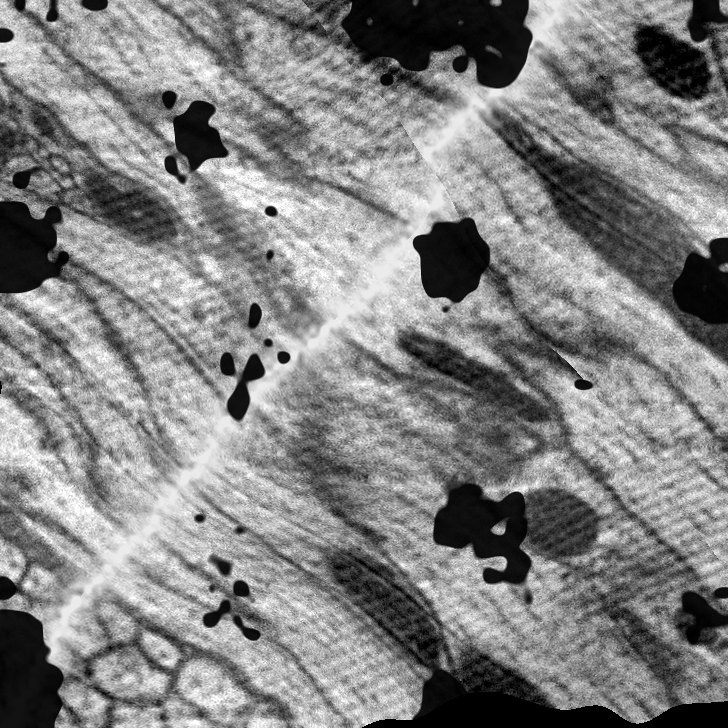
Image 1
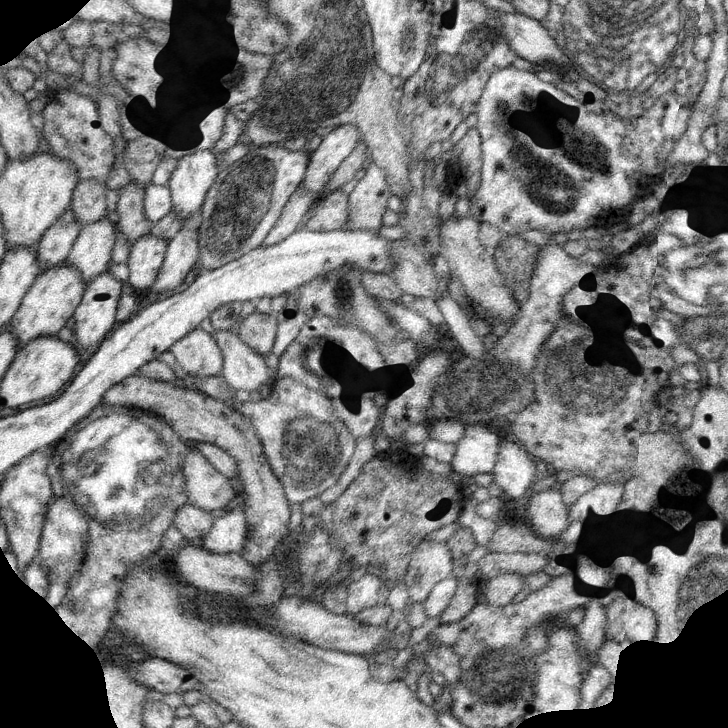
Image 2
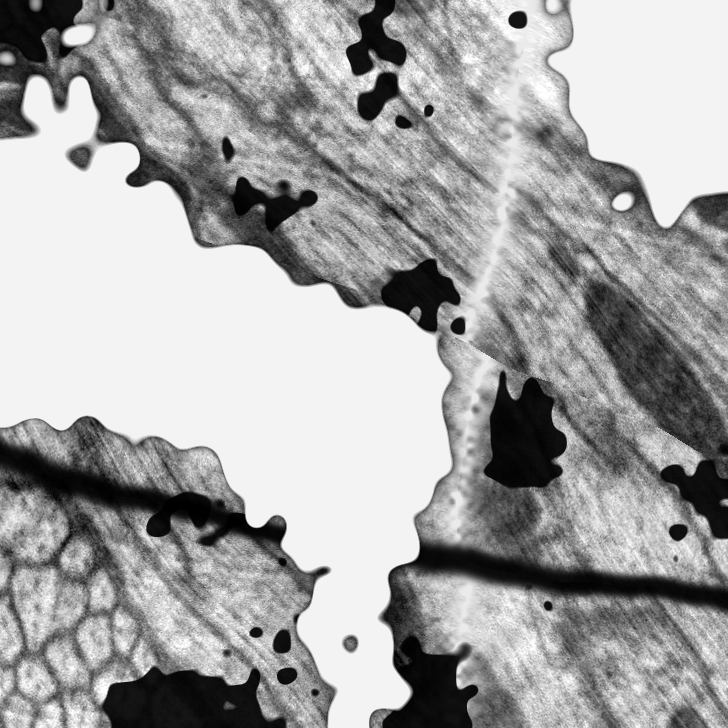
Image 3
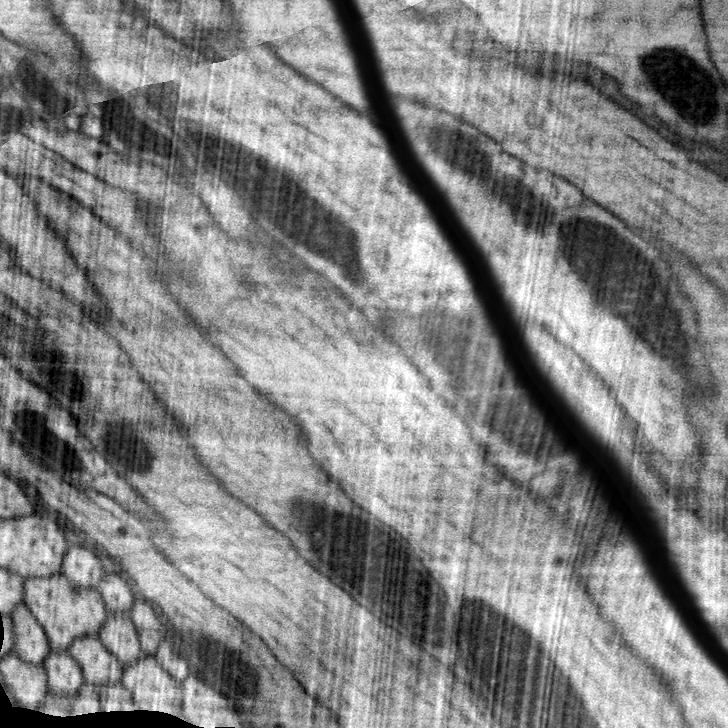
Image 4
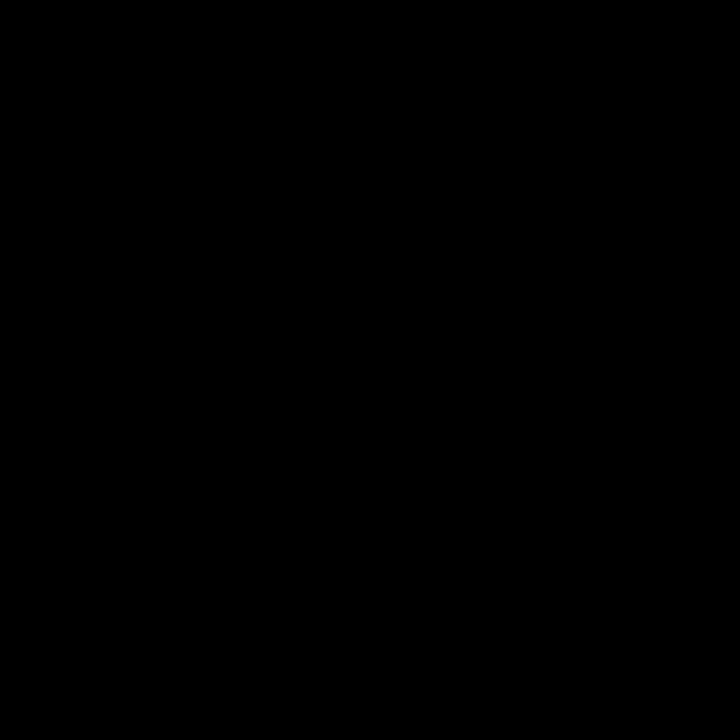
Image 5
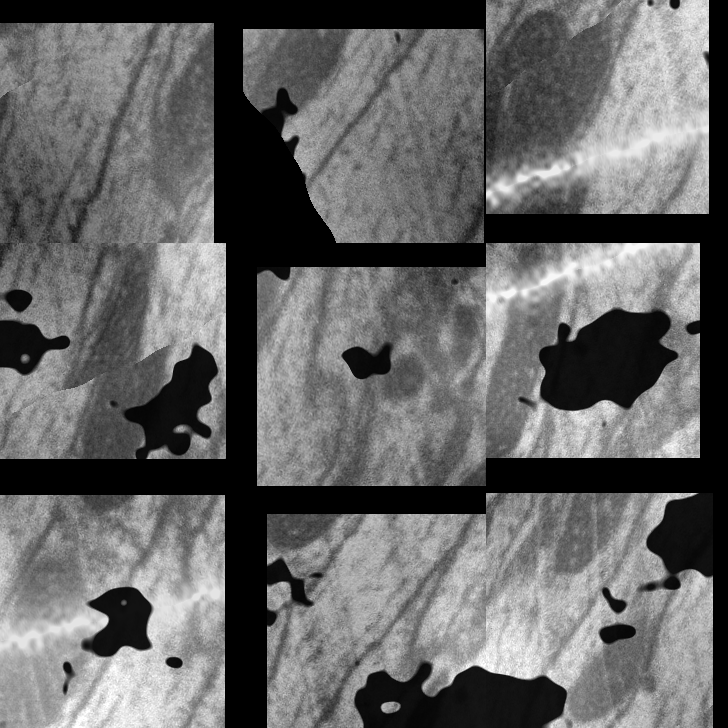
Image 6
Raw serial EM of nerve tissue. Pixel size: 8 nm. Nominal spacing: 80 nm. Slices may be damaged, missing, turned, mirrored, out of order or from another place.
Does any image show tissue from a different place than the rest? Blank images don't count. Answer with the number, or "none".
2

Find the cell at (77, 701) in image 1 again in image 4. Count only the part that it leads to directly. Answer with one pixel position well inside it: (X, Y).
(116, 705)

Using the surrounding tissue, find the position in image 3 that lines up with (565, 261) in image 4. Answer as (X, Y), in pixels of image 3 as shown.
(599, 335)

